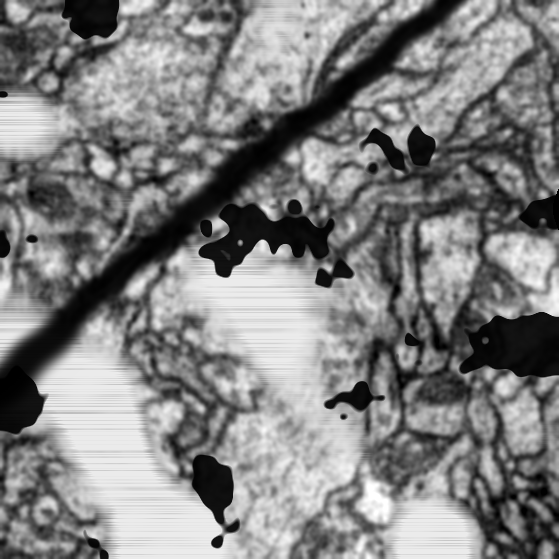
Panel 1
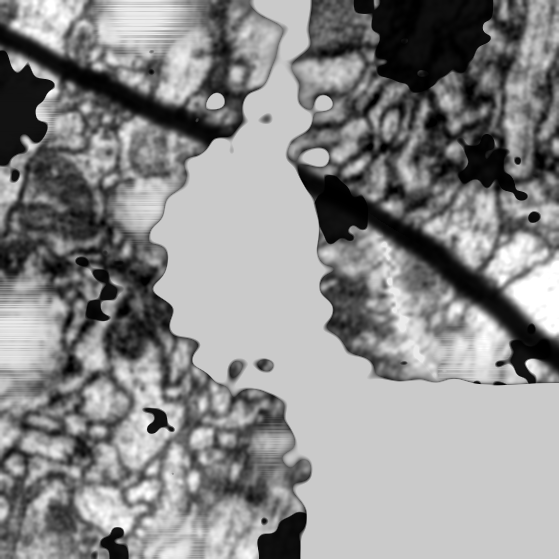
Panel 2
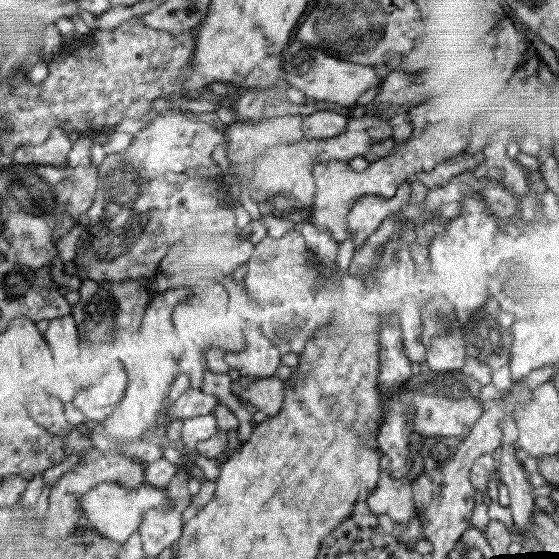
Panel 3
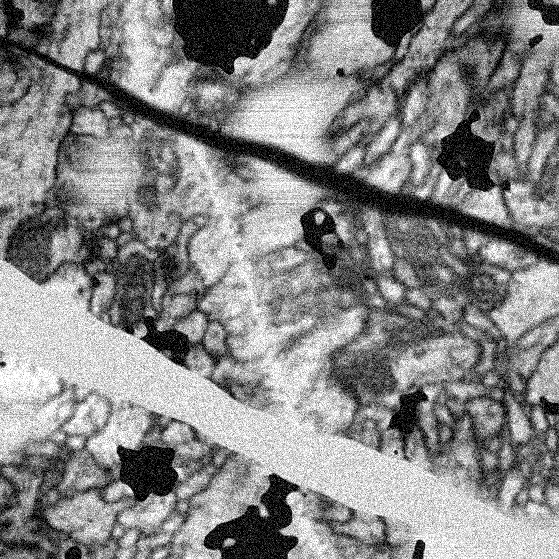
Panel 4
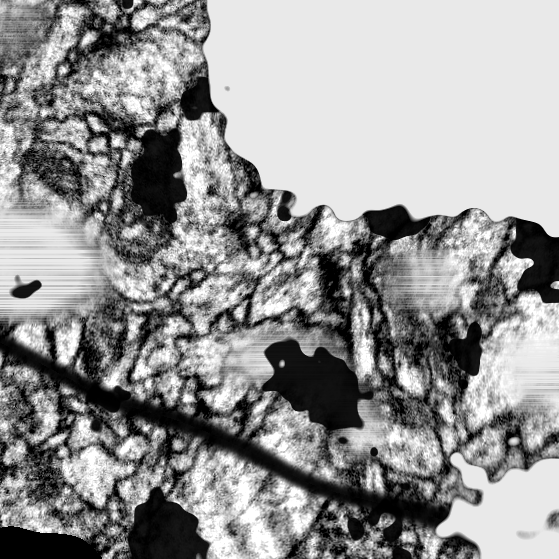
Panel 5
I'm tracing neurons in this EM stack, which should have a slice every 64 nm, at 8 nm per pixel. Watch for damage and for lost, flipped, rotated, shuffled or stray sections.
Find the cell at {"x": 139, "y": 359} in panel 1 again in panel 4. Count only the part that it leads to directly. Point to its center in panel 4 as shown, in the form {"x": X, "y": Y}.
{"x": 193, "y": 330}

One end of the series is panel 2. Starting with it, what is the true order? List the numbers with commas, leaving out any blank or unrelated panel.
2, 4, 5, 3, 1

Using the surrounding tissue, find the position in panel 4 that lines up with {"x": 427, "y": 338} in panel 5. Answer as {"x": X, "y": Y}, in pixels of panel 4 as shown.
{"x": 463, "y": 281}

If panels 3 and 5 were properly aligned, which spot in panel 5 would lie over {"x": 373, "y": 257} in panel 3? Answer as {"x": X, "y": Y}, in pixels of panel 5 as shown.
{"x": 383, "y": 259}

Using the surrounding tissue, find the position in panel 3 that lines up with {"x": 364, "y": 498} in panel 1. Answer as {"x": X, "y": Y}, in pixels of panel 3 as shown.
{"x": 390, "y": 498}

